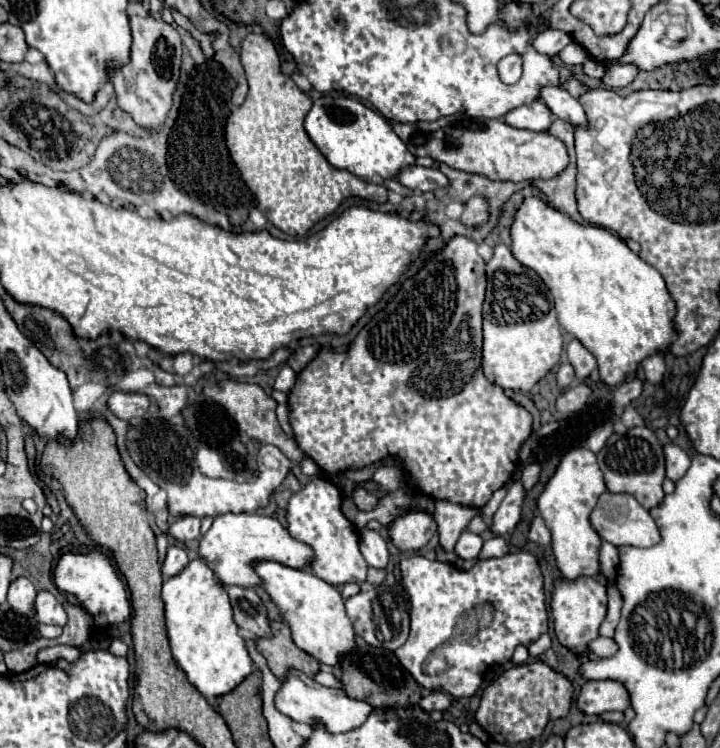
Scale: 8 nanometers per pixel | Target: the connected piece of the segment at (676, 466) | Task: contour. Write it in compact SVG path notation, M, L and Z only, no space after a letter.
M666 445L664 453L666 453L666 477L676 483L686 475L690 467L690 457L676 445Z

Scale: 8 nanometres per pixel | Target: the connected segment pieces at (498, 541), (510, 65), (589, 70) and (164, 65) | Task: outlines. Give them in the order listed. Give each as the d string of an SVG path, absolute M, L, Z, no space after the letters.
M494 535L484 543L484 547L480 551L480 559L484 559L484 557L502 557L506 553L508 553L508 543L504 541L504 537Z
M518 53L506 55L498 63L498 73L500 73L500 79L504 83L516 83L520 79L520 75L522 75L522 57Z
M588 59L588 61L584 63L584 73L586 73L588 77L602 79L602 77L606 75L606 65L600 63L600 61L596 61L596 59Z
M150 15L130 17L130 27L132 27L130 61L118 69L108 69L106 75L114 87L118 107L124 113L132 115L136 125L140 125L142 129L160 131L172 107L172 93L176 91L180 79L182 39L174 27L164 23L162 19L152 19Z

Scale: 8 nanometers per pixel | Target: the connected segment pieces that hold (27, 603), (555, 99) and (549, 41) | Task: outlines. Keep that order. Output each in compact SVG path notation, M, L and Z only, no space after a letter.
M18 577L16 581L10 583L8 603L10 603L10 607L12 607L16 613L26 615L26 617L32 615L34 597L36 597L36 589L34 589L34 585L30 583L30 579Z
M544 87L540 99L548 105L548 109L562 121L570 123L572 127L588 127L586 113L578 99L574 99L568 91L560 87Z
M546 29L542 31L534 41L532 47L538 53L546 55L556 55L560 49L564 49L568 43L572 43L572 37L568 37L564 31L558 29Z

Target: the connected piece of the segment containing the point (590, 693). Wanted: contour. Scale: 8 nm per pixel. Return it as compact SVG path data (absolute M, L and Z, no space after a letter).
M586 681L578 697L578 707L588 715L626 711L630 707L630 693L620 681Z

